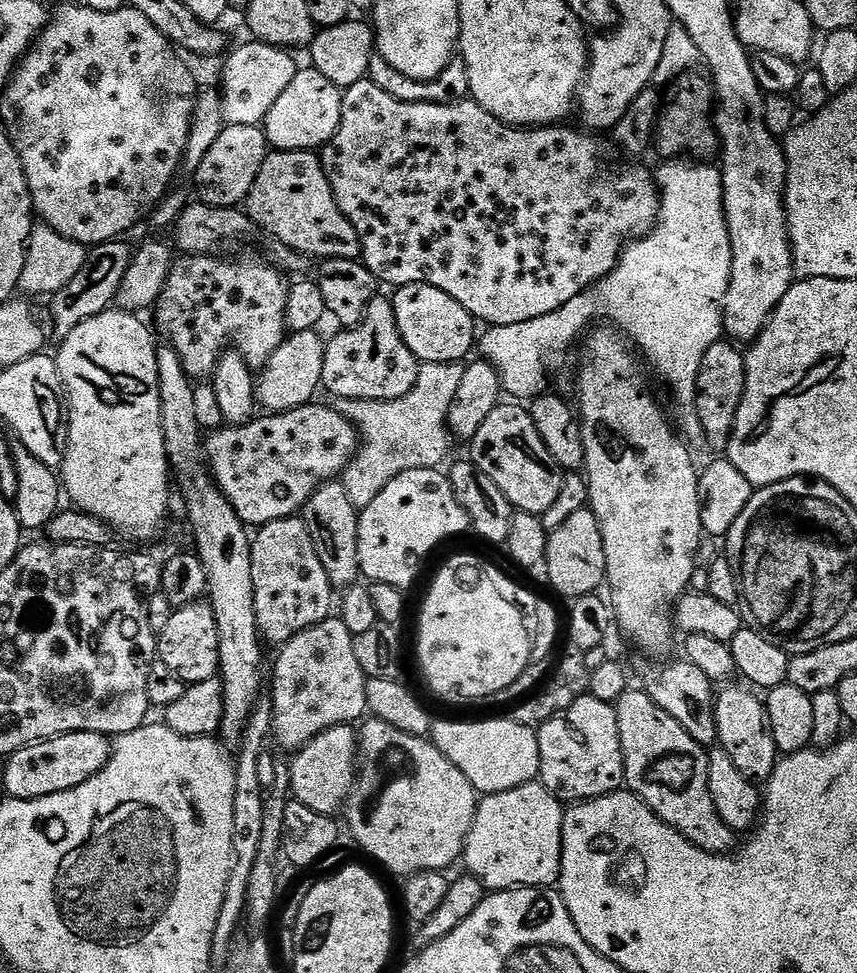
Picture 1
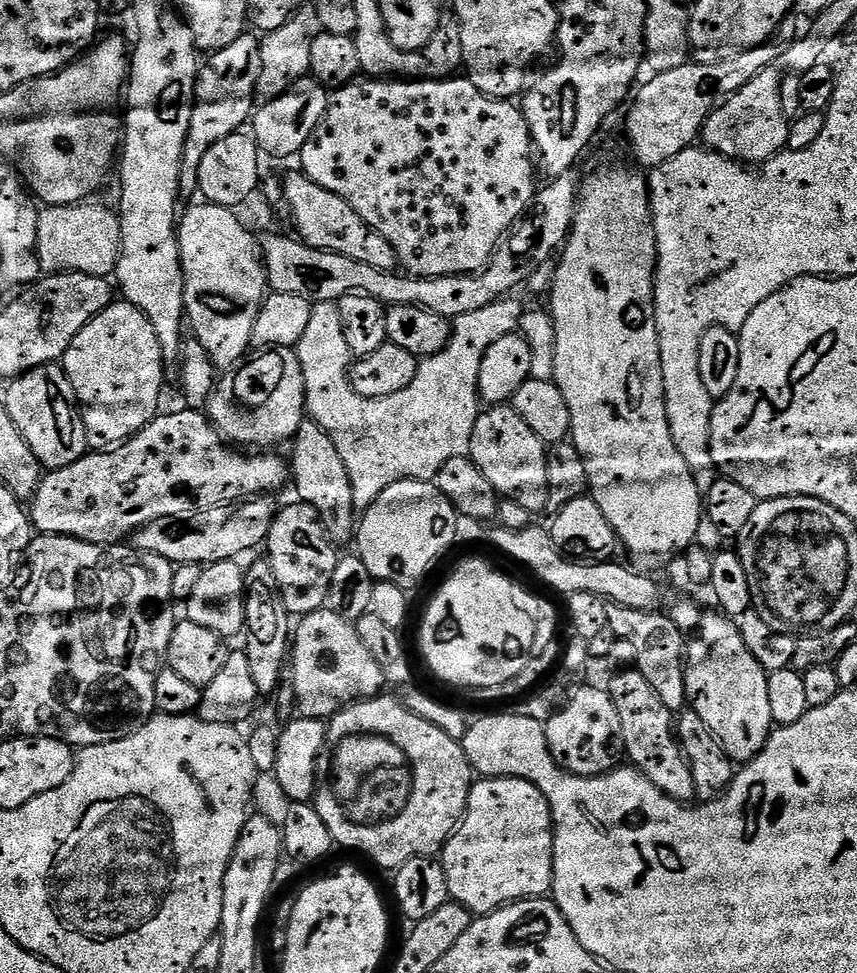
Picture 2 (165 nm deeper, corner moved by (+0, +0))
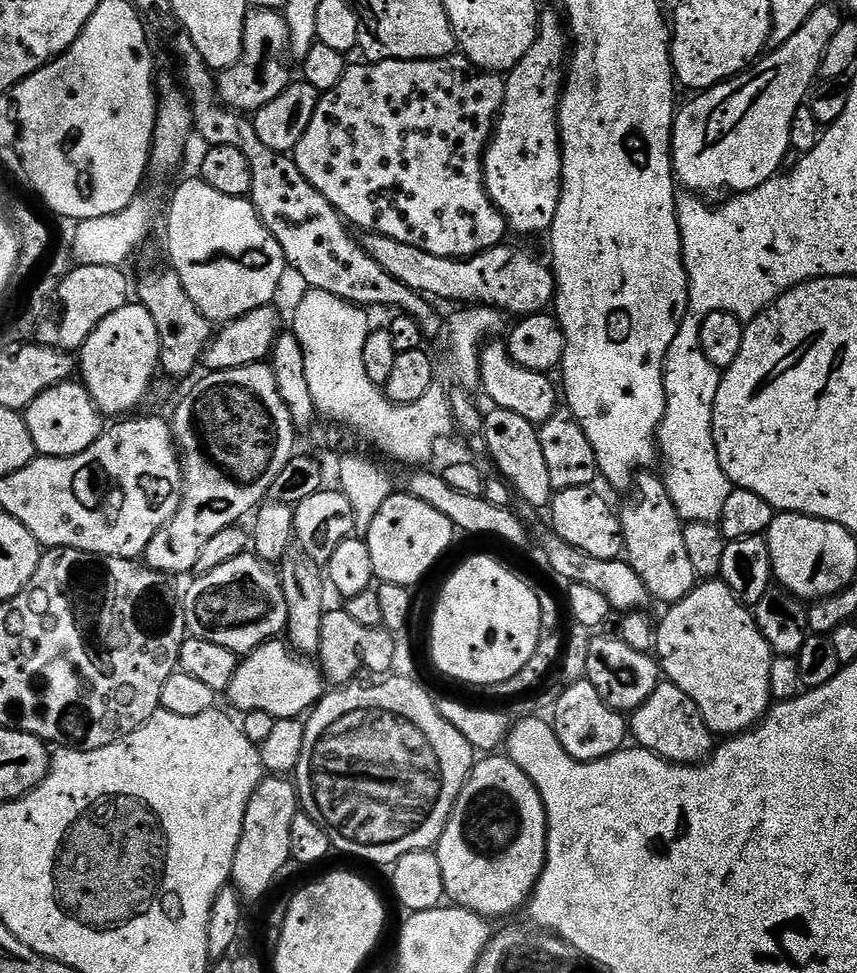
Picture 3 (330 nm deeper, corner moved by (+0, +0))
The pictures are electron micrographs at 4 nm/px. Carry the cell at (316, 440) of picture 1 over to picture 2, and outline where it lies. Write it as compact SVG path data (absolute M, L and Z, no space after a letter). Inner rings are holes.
M187 406L181 407L181 412L168 412L157 415L155 420L151 420L141 432L134 434L123 444L113 447L111 450L92 450L89 451L78 462L74 462L70 466L62 466L61 468L51 469L41 479L38 490L30 501L30 519L32 527L37 533L46 536L73 536L79 540L85 540L91 544L119 544L127 541L129 537L135 533L136 529L146 526L150 522L154 522L163 516L191 516L194 512L201 512L207 508L218 508L227 506L237 502L243 502L249 498L264 498L269 494L276 494L280 487L290 480L290 464L287 459L284 460L280 456L272 456L276 454L248 454L252 456L244 457L243 451L237 450L235 447L229 446L224 437L217 432L216 427L210 423L207 415L203 411Z

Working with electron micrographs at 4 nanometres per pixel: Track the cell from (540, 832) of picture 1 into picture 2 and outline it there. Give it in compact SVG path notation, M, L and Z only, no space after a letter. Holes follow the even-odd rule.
M493 776L475 781L468 795L468 811L460 827L444 843L442 863L448 895L455 903L466 906L473 917L488 916L494 910L520 900L539 900L552 890L552 811L538 786L517 776Z

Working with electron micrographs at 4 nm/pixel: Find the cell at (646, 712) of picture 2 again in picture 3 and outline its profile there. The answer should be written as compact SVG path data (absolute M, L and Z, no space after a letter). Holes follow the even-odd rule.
M593 635L590 642L590 658L586 658L586 678L602 694L602 702L621 714L631 714L635 708L642 706L650 694L662 683L662 669L655 655L634 650L626 646L619 635Z

